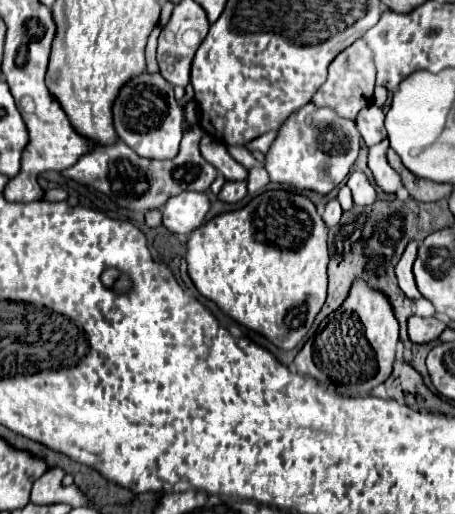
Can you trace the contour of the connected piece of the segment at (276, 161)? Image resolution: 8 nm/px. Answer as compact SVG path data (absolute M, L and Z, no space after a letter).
M308 102L282 122L278 136L266 154L264 166L272 182L288 184L298 190L316 190L320 194L328 194L348 176L350 166L358 156L358 146L360 136L352 120L330 112L330 108L318 108L316 104Z

